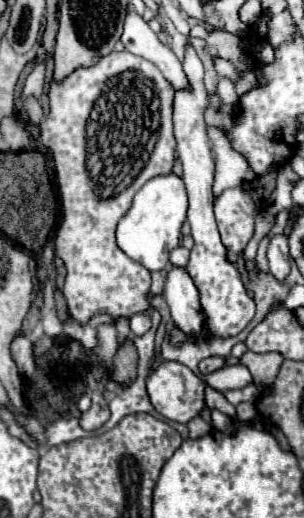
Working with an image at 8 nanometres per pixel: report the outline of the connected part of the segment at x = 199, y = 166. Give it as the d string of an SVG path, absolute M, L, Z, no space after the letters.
M191 43L185 45L185 59L183 59L183 73L189 81L187 89L175 91L173 101L173 125L175 125L175 141L177 141L177 153L179 161L183 165L183 181L189 197L189 211L187 221L191 225L193 235L193 249L187 263L187 273L193 279L195 287L201 295L201 305L207 315L207 327L217 337L233 337L241 333L247 323L255 315L255 303L247 295L247 289L239 277L239 271L233 263L227 261L227 251L221 243L217 223L213 217L213 175L215 175L215 161L211 153L211 143L207 137L207 125L203 119L203 113L207 109L207 89L203 85L203 63L197 57L197 51Z

